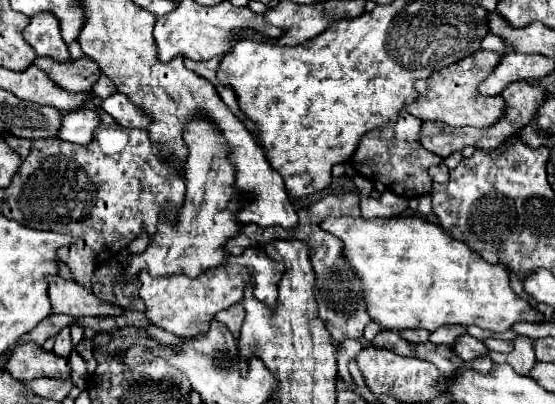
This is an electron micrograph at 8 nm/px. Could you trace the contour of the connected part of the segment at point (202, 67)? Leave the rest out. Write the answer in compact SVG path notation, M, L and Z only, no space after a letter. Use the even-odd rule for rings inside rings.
M185 58L185 66L187 70L195 72L197 76L209 80L213 86L217 86L217 78L215 78L215 72L217 72L217 66L219 66L219 58L215 60L209 60L209 62L195 62L195 60L189 60Z

